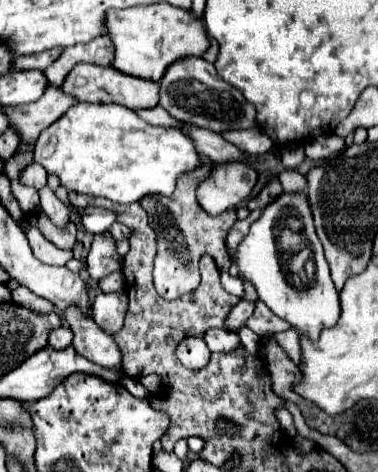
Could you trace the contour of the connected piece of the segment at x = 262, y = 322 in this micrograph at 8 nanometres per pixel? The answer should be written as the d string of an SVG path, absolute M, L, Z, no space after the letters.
M262 301L256 303L256 311L254 315L244 323L246 327L250 327L254 333L258 335L272 335L272 333L283 332L291 329L291 325L276 317Z

